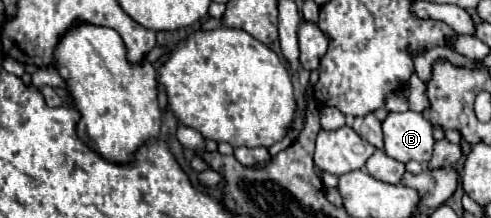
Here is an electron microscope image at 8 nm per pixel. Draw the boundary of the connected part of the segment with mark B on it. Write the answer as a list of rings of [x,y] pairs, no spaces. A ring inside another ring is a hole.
[[[391,112],[387,120],[383,122],[383,136],[385,136],[385,148],[383,152],[391,158],[407,164],[409,160],[427,164],[431,160],[433,152],[433,126],[431,122],[415,112]]]

